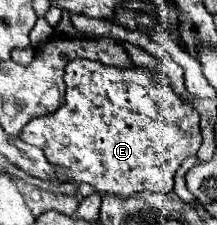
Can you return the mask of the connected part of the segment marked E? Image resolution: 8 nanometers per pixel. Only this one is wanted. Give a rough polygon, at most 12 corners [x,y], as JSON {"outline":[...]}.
{"outline":[[77,58],[33,118],[61,182],[171,192],[199,114],[147,68]]}

